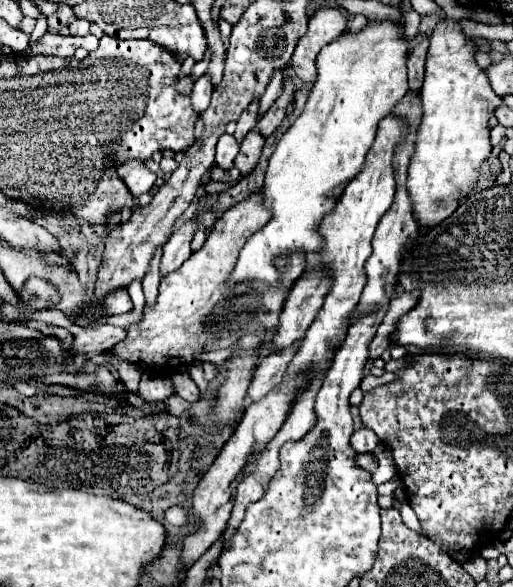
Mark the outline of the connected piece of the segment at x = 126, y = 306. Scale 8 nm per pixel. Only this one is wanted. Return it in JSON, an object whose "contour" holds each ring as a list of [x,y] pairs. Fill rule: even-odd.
{"contour":[[[120,291],[120,293],[112,295],[108,299],[108,309],[110,309],[112,315],[116,315],[116,313],[130,313],[132,311],[132,301],[130,301],[128,293]]]}

